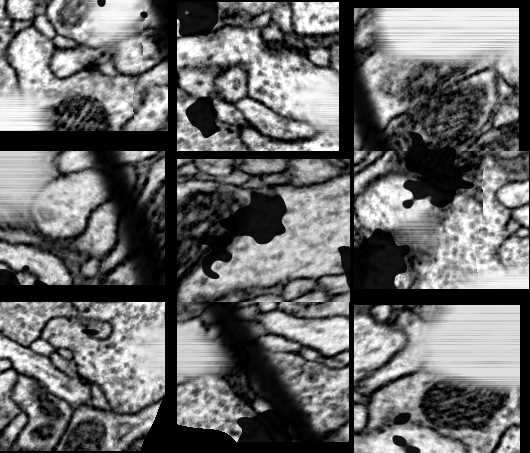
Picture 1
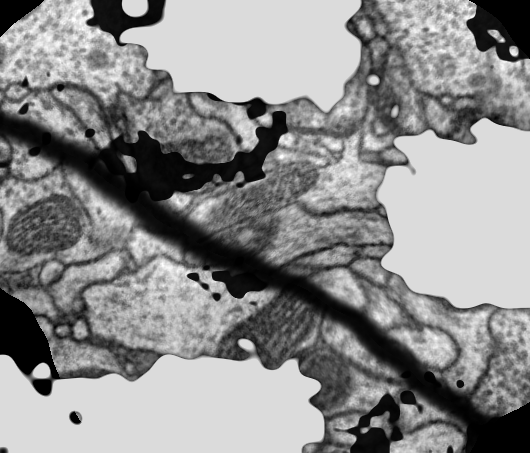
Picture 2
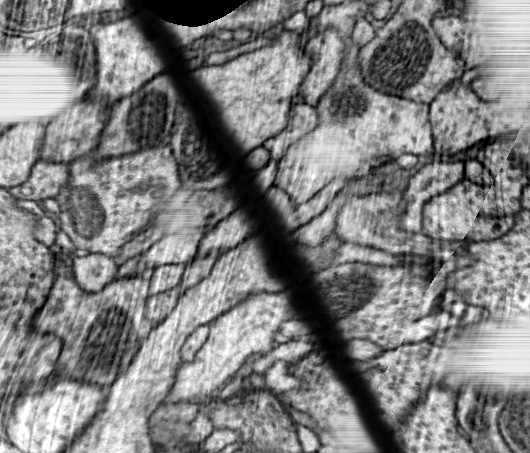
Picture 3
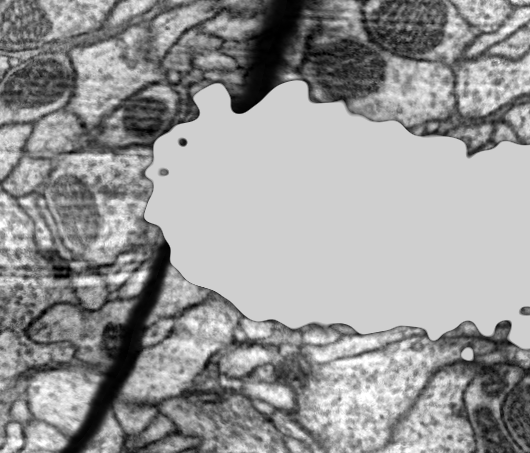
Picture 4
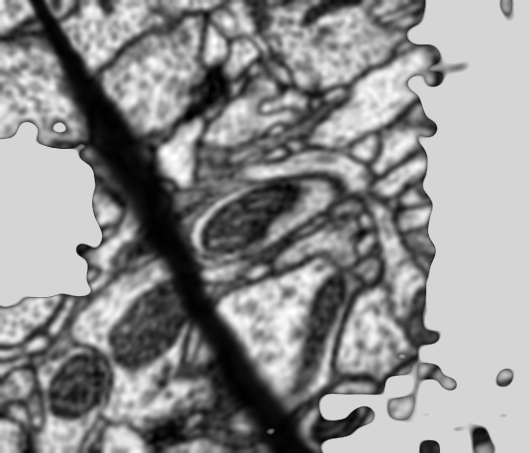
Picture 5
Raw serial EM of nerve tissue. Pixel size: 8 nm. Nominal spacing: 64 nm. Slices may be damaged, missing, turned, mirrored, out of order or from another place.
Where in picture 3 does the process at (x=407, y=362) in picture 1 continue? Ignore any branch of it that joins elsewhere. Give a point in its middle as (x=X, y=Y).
(x=328, y=49)

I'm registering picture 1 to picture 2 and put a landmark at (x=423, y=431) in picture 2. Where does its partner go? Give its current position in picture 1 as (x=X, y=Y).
(x=79, y=221)

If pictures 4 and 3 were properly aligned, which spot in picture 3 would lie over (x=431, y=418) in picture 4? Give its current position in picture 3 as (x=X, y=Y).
(x=420, y=422)

